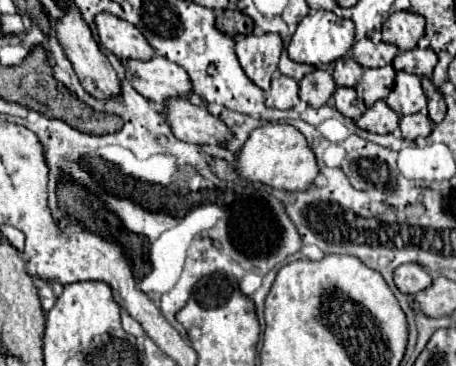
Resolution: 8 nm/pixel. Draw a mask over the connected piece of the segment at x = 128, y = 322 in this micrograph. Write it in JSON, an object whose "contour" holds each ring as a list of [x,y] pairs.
{"contour":[[[122,310],[122,328],[124,328],[128,334],[136,336],[136,338],[142,338],[142,336],[144,336],[142,326],[140,326],[132,316],[128,316],[128,312],[126,312],[126,310]]]}

